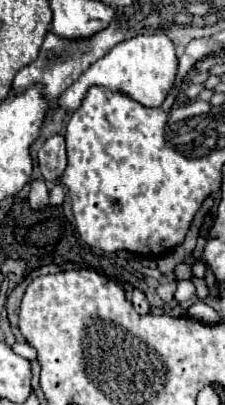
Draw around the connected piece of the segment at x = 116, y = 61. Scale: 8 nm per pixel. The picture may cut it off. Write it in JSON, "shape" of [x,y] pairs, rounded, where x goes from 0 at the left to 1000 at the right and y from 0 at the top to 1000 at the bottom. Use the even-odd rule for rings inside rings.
{"shape":[[[729,81],[613,86],[613,91],[587,91],[578,101],[542,101],[542,111],[516,111],[471,141],[400,160],[320,205],[320,215],[293,230],[276,230],[276,240],[258,244],[258,264],[338,274],[373,249],[373,240],[391,235],[391,220],[418,210],[453,210],[489,225],[533,225],[640,264],[711,264],[773,210],[782,170],[791,170],[791,146],[782,146],[773,106],[756,101],[756,91],[738,91]]]}

